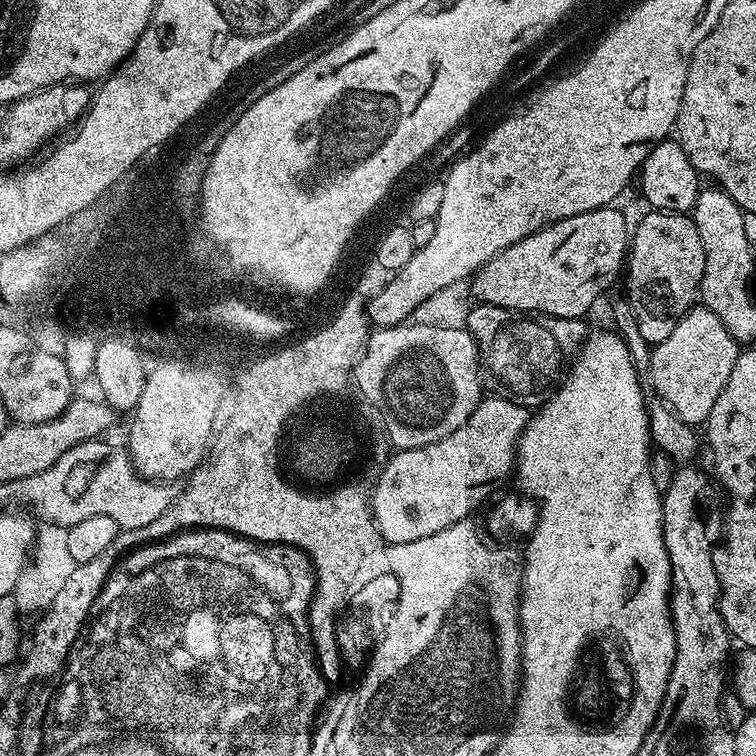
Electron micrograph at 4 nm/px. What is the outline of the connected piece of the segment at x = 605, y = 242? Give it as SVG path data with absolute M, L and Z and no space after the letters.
M616 206L607 208L595 208L589 212L582 214L574 214L570 218L562 218L558 222L548 224L543 228L539 228L534 234L530 234L526 238L522 238L518 242L514 242L514 246L510 246L506 250L502 250L494 258L490 258L490 262L486 262L476 271L475 276L471 277L470 287L471 295L475 297L479 303L493 304L499 308L509 308L512 312L522 312L525 314L535 314L537 316L557 316L563 320L579 320L587 317L587 312L596 304L596 299L611 286L616 280L616 275L621 275L622 269L626 264L626 253L630 248L630 224L628 228L628 220L622 213L616 209Z

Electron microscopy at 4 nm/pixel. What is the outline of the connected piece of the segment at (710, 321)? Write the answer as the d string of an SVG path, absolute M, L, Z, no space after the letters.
M693 306L685 316L680 317L678 326L662 343L652 348L652 357L648 367L647 379L652 379L652 388L659 399L672 409L678 418L688 424L700 426L707 421L730 370L741 352L741 345L722 326L718 314L703 306Z

